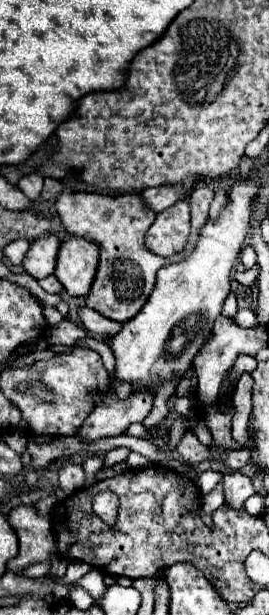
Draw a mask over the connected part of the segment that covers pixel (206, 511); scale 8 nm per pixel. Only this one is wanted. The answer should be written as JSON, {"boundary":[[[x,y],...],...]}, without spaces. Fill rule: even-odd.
{"boundary":[[[218,483],[210,493],[202,497],[201,518],[205,525],[212,525],[212,512],[218,507],[224,505],[224,489],[222,489],[222,483]]]}

